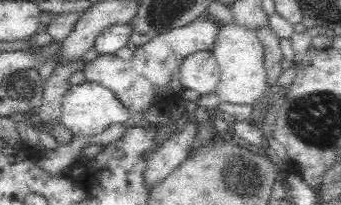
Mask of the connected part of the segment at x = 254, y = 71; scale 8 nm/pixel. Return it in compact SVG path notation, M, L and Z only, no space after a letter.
M234 22L227 26L223 25L212 50L221 72L220 82L215 90L219 95L219 100L231 104L253 106L266 96L271 86L268 84L269 75L265 69L262 46L251 29L236 26Z

